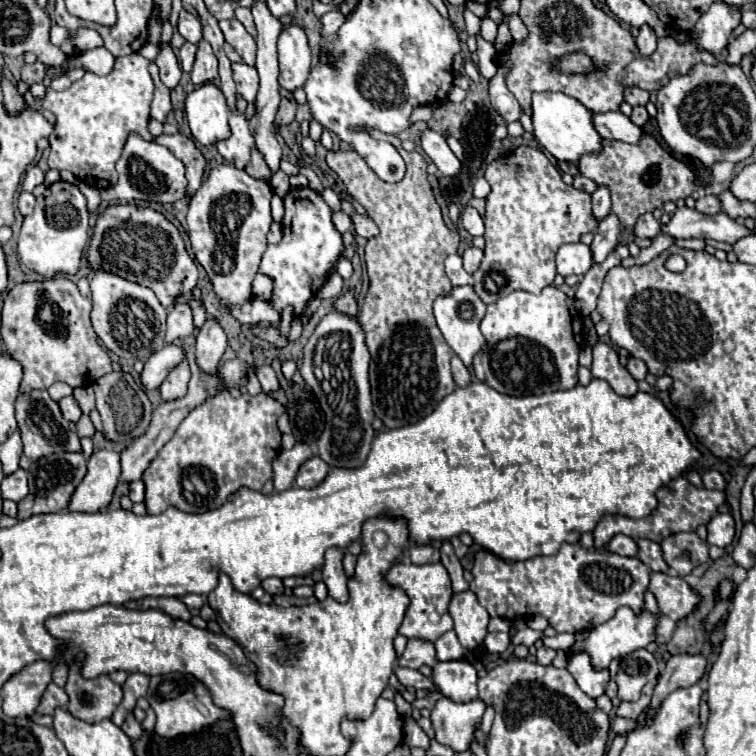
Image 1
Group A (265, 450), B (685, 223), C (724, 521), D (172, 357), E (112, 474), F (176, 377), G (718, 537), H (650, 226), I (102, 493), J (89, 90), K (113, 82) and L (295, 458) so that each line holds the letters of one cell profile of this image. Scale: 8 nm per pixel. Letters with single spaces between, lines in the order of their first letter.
A
B
C G
D
E I
F
H
J K
L

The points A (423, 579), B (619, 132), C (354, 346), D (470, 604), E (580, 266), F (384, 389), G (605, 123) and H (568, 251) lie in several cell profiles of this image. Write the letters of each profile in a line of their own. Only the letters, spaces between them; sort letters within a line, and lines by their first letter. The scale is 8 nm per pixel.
A
B G
C
D
E H
F

